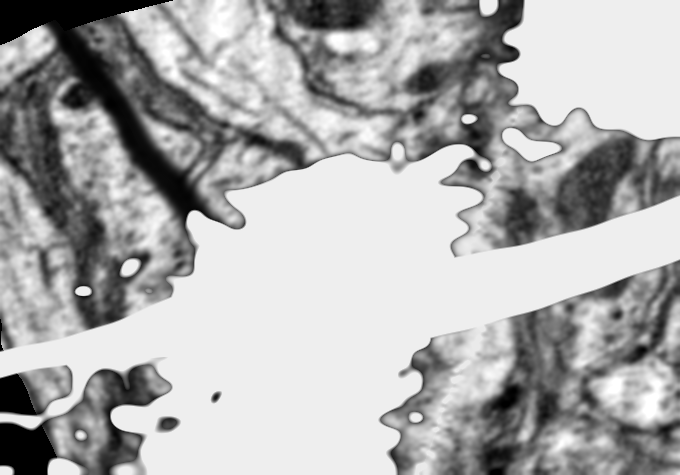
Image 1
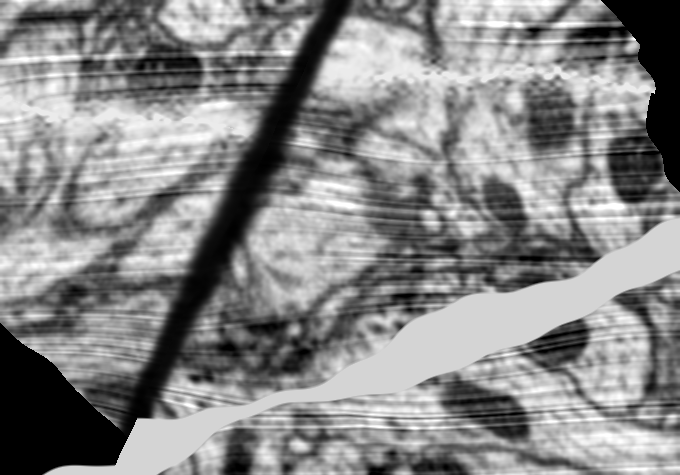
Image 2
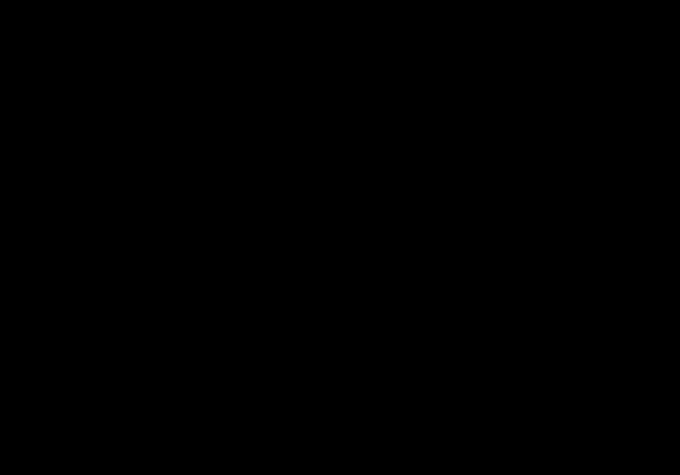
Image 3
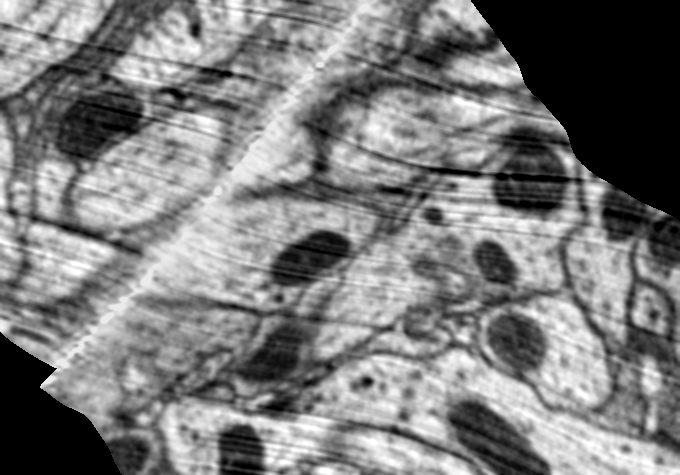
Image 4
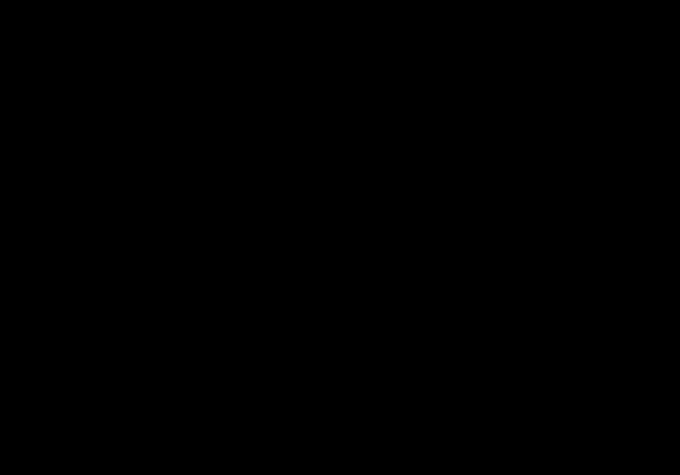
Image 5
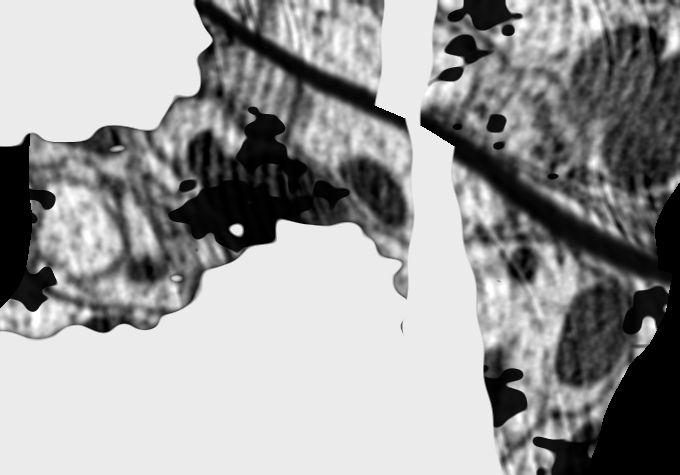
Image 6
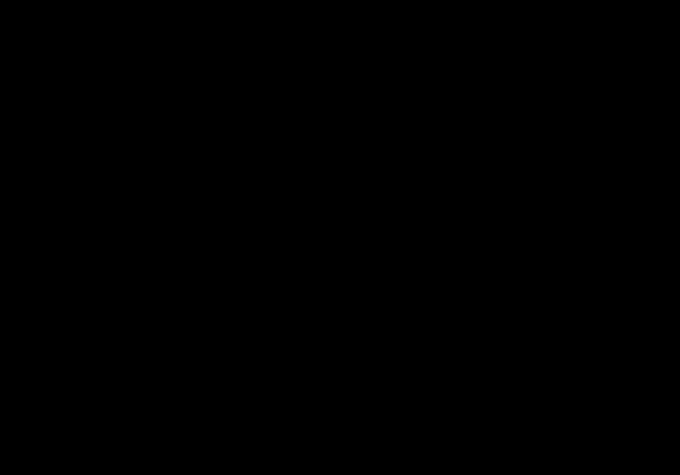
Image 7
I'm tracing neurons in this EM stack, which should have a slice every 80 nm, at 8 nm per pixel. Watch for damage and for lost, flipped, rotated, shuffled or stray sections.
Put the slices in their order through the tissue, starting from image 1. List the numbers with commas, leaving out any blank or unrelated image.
1, 2, 4, 6

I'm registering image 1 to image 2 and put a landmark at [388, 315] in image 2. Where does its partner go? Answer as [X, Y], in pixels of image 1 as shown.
[537, 228]

